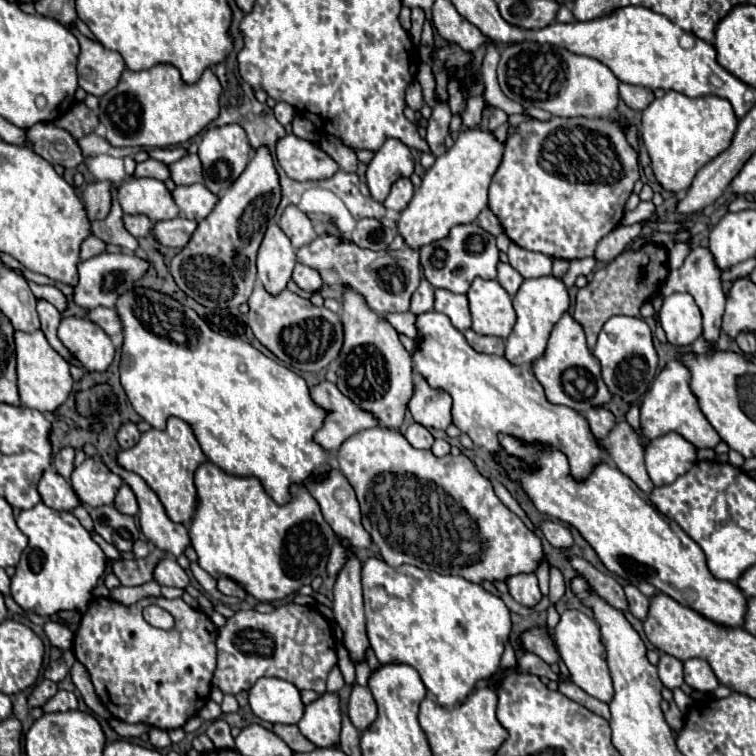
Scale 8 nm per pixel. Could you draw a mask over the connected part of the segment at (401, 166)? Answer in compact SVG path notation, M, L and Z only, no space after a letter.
M397 138L385 140L385 144L373 154L367 166L367 186L375 202L383 202L391 184L401 176L411 176L415 168L411 150Z

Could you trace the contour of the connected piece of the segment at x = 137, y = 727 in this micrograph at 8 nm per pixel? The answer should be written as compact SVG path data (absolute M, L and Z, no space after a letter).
M111 718L109 724L113 726L113 730L115 730L117 734L121 734L121 736L125 736L125 738L137 738L137 736L141 736L143 732L149 730L147 724L129 724L129 722L121 722L121 720L115 720L115 718Z

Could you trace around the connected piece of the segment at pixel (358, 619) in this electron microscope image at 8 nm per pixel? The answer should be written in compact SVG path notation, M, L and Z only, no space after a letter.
M355 554L341 568L333 588L333 614L343 630L343 644L353 664L367 660L369 638L365 632L363 594L361 594L361 564Z

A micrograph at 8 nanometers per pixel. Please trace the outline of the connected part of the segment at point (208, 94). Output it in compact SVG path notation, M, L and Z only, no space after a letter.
M157 64L149 70L125 70L119 84L101 96L99 120L107 128L107 142L113 146L169 148L187 142L219 116L221 84L211 70L201 80L185 86L177 68Z

